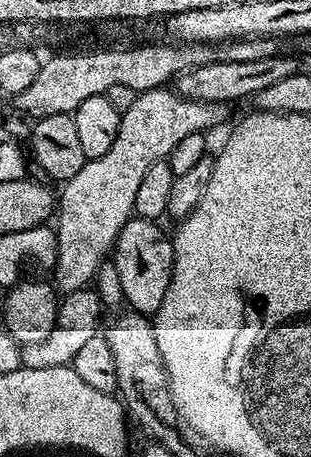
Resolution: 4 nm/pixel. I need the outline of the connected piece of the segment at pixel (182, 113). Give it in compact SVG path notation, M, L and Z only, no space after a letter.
M168 86L136 95L130 110L120 117L114 146L110 146L102 158L85 160L82 170L78 170L74 178L63 181L61 188L64 189L58 192L60 221L54 224L54 287L57 293L77 292L95 281L98 266L109 259L122 226L133 215L134 197L146 170L150 170L154 162L167 160L186 134L207 133L208 128L218 127L227 118L228 109L227 103L207 104L205 100L191 100Z

